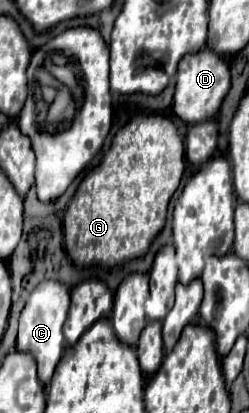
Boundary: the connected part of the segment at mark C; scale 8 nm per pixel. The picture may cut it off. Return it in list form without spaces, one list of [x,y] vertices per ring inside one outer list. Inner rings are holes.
[[[45,281],[39,283],[29,295],[21,319],[19,319],[19,337],[17,337],[17,349],[29,351],[37,361],[37,377],[43,385],[49,383],[53,377],[53,371],[65,351],[65,337],[63,337],[63,323],[67,319],[69,311],[69,287],[65,287],[59,281]]]

